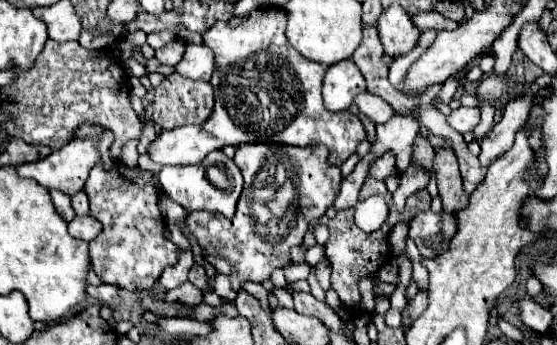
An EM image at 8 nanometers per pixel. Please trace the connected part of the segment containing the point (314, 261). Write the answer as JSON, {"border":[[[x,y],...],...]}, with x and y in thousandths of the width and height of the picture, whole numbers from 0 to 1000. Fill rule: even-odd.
{"border":[[[566,710],[549,728],[548,757],[555,771],[566,771],[582,751],[583,728],[580,713]]]}

